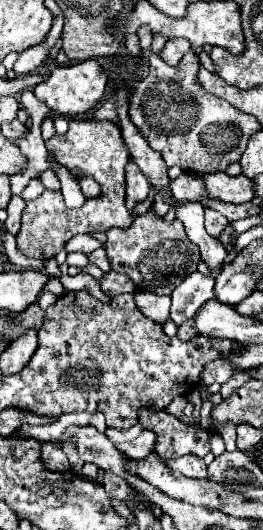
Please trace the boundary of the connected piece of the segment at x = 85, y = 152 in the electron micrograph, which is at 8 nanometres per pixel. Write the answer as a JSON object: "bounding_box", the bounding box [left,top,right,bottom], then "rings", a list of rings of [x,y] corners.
{"bounding_box":[17,120,133,258],"rings":[[[71,120],[65,136],[47,140],[47,150],[55,154],[57,164],[65,166],[77,176],[93,176],[101,186],[101,196],[85,200],[79,210],[65,208],[61,192],[45,190],[39,198],[29,200],[23,210],[21,230],[17,234],[17,250],[29,258],[55,258],[75,234],[97,234],[109,228],[129,228],[133,214],[125,208],[125,164],[131,162],[121,130],[107,120]]]}

